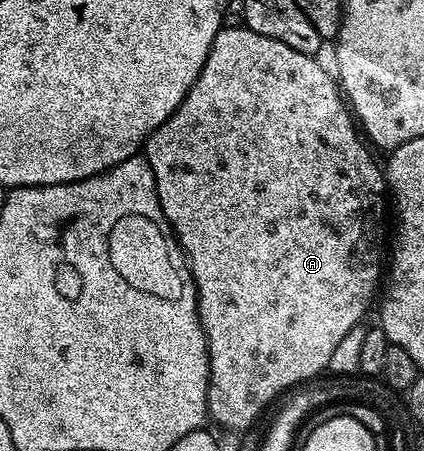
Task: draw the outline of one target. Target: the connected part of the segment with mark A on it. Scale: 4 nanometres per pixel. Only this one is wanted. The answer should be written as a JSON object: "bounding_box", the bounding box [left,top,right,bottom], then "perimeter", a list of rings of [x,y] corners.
{"bounding_box":[143,25,387,433],"perimeter":[[[244,25],[229,26],[222,26],[215,37],[211,53],[207,53],[207,61],[187,97],[183,97],[179,109],[175,109],[175,113],[171,113],[171,117],[167,117],[167,121],[163,121],[163,125],[159,125],[159,129],[152,131],[145,140],[143,154],[151,165],[163,213],[173,226],[173,233],[185,252],[197,286],[197,312],[205,330],[205,339],[209,342],[209,419],[229,431],[245,433],[256,424],[253,422],[280,391],[288,392],[316,380],[322,374],[320,371],[328,368],[332,351],[339,346],[339,341],[343,341],[346,333],[358,327],[369,302],[372,299],[374,302],[383,279],[383,260],[387,255],[387,184],[382,168],[379,163],[377,167],[373,160],[374,152],[359,134],[355,116],[330,68],[328,71],[320,63],[320,58],[299,53],[299,49],[291,49],[291,45],[275,41],[275,37],[263,37],[263,33],[255,33]]]}

